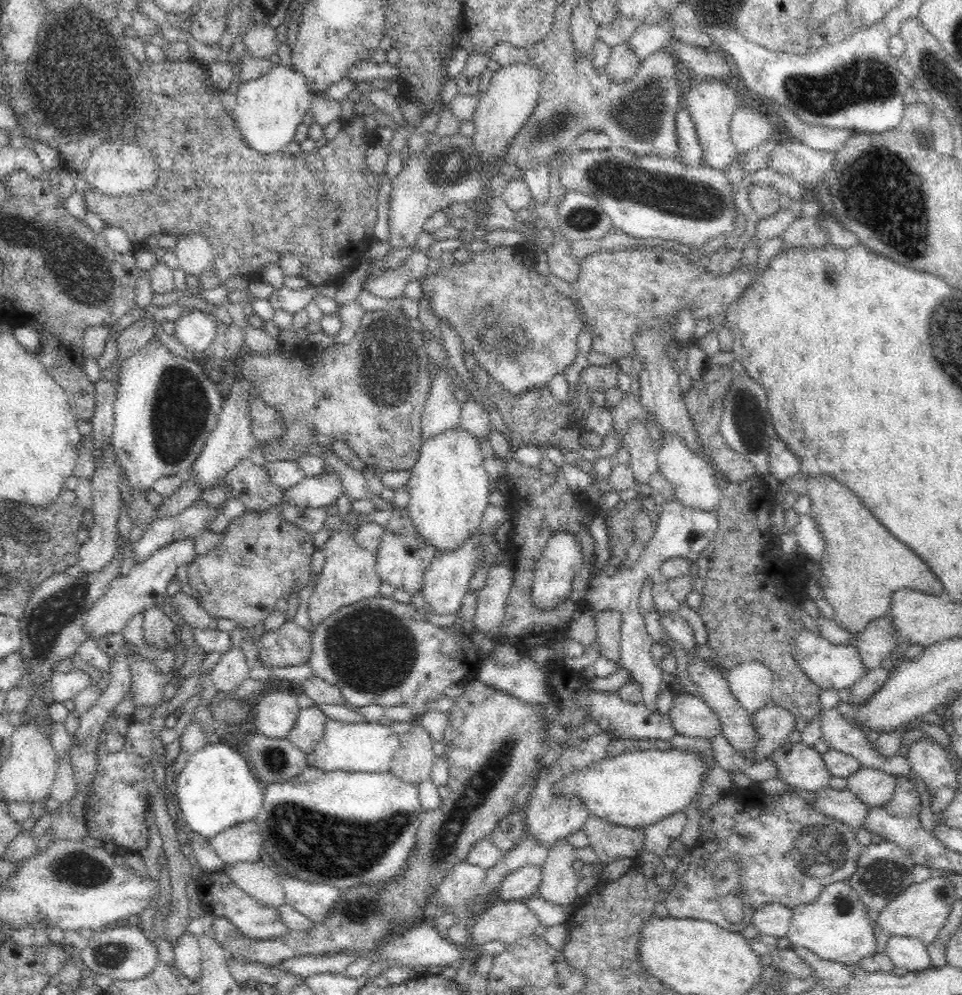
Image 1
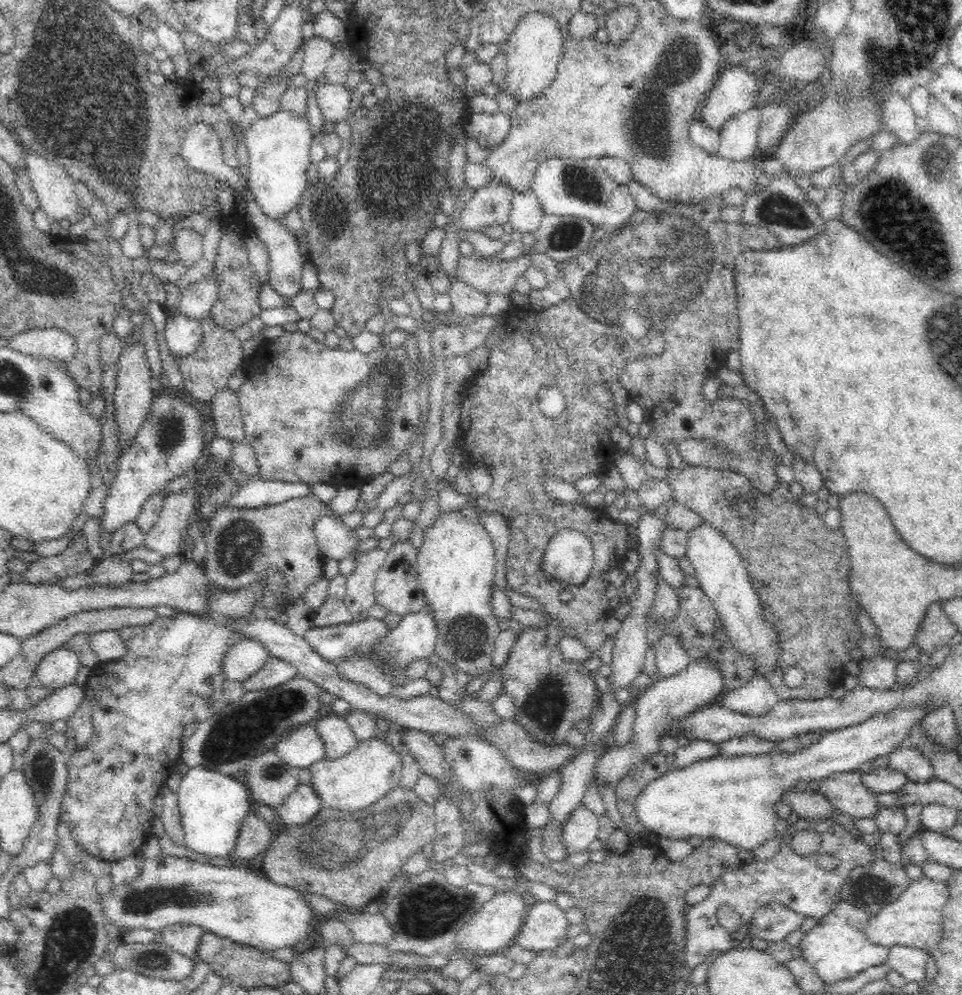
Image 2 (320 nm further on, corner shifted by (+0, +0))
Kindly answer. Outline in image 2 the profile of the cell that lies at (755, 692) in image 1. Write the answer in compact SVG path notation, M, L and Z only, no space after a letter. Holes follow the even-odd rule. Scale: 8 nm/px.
M754 677L744 686L726 692L722 696L720 704L724 708L744 716L761 717L767 715L770 709L780 701L769 681L764 677Z

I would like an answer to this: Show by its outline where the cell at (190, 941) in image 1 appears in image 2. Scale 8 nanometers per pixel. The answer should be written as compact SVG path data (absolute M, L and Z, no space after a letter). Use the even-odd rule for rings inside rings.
M170 924L159 931L161 942L172 951L188 958L196 958L198 943L205 932L190 924Z

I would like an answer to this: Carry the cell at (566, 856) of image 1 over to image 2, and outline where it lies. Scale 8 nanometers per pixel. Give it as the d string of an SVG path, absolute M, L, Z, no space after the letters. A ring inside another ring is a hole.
M578 805L562 824L563 841L569 854L587 850L598 838L599 816L585 805Z

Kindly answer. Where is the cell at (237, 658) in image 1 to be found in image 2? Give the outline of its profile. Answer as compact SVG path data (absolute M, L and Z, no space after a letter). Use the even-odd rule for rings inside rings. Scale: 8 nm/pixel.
M242 638L228 652L222 671L227 680L244 682L257 674L272 658L257 638Z

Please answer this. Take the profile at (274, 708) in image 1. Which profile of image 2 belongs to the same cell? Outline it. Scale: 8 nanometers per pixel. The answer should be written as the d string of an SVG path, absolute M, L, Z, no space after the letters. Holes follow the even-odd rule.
M302 725L290 731L274 748L288 766L309 769L312 763L326 759L325 746L312 725Z

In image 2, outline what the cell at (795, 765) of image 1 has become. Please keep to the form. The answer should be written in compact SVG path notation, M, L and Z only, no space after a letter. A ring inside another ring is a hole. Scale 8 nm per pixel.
M856 771L830 777L819 786L819 793L832 807L852 819L875 817L882 808L878 805L877 795L866 788L862 775Z

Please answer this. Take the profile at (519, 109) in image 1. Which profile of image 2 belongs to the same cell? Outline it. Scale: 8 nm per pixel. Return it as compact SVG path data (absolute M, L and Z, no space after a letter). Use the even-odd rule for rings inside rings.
M545 12L525 14L502 46L502 54L507 58L508 72L504 86L514 99L529 102L540 95L556 78L558 68L567 54L568 34L561 24Z

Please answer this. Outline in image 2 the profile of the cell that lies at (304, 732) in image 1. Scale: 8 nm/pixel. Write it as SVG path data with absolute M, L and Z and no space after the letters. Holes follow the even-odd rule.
M322 716L315 722L315 729L324 743L326 758L330 760L346 756L360 744L342 716Z

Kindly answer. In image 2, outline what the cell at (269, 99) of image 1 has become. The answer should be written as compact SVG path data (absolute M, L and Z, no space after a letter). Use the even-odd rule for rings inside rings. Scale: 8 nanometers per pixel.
M282 110L264 120L259 118L251 128L243 130L243 133L249 156L249 162L245 166L246 176L255 202L266 218L279 223L286 215L297 212L310 188L307 173L313 139L311 126L307 118Z

